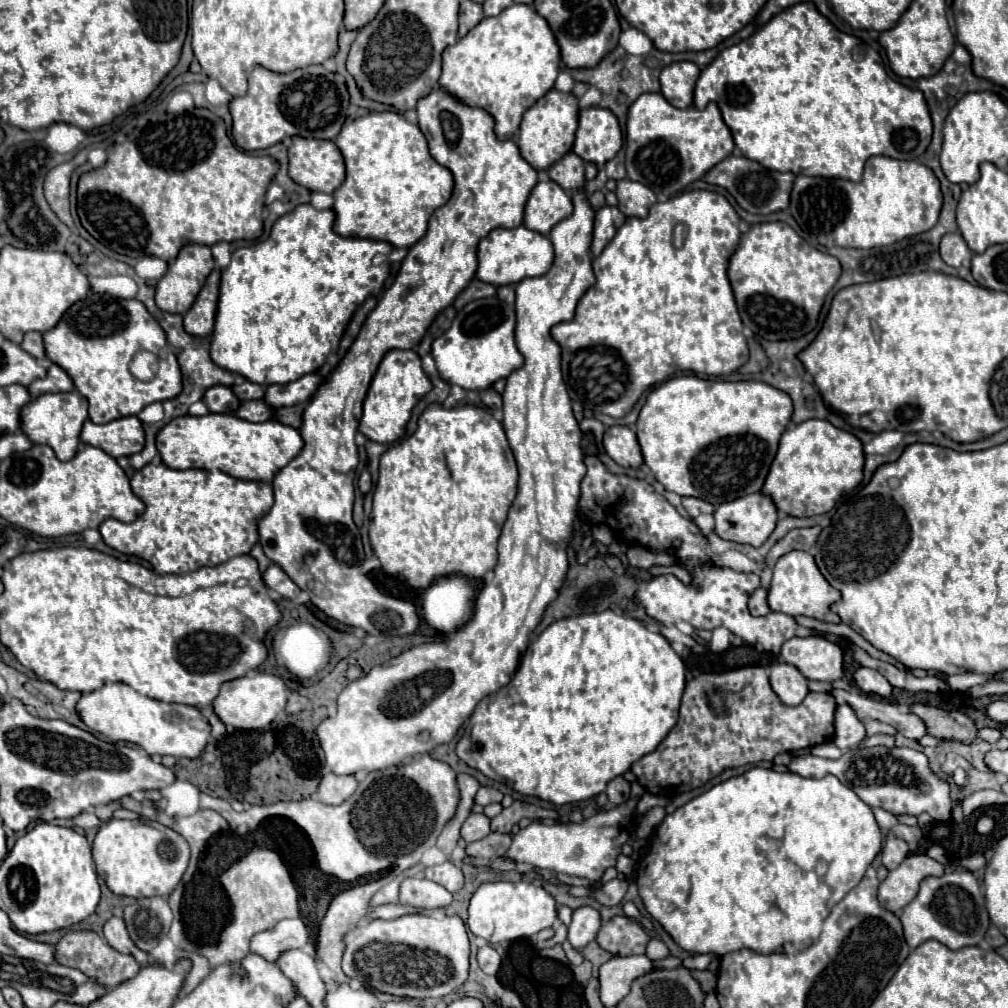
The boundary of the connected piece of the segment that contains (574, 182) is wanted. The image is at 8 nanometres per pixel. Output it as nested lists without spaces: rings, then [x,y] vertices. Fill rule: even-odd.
[[[567,153],[561,161],[557,161],[553,167],[549,167],[547,175],[559,183],[565,191],[569,189],[581,189],[585,183],[585,161],[577,157],[575,153]]]

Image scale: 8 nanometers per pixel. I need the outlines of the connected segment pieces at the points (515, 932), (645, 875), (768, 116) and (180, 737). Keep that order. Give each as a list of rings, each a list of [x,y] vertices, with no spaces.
[[[495,881],[495,883],[483,883],[473,893],[469,901],[469,931],[477,937],[483,937],[487,943],[501,943],[501,941],[513,941],[521,937],[531,937],[541,929],[553,927],[557,921],[557,905],[555,899],[543,889],[535,887],[529,881],[509,883],[509,881]]]
[[[753,767],[747,773],[739,777],[731,777],[703,795],[691,799],[671,815],[663,819],[663,823],[657,827],[649,853],[643,859],[643,867],[637,875],[637,887],[639,895],[643,899],[645,909],[651,913],[655,921],[673,937],[673,941],[689,951],[689,953],[713,953],[713,955],[727,955],[741,949],[751,949],[761,955],[771,955],[777,951],[785,951],[785,955],[793,955],[793,951],[803,951],[811,943],[817,941],[817,935],[821,935],[823,921],[827,919],[833,905],[837,905],[865,875],[867,867],[875,859],[875,855],[881,849],[881,829],[873,817],[873,811],[867,803],[863,803],[849,787],[845,787],[837,777],[827,775],[823,779],[807,779],[795,773],[787,771],[773,771],[763,767]]]
[[[797,3],[785,11],[781,11],[779,15],[775,15],[759,33],[751,35],[749,39],[723,49],[699,75],[697,79],[697,87],[695,87],[695,107],[697,109],[705,109],[707,103],[717,101],[723,121],[729,125],[735,145],[739,147],[739,151],[747,157],[753,159],[757,163],[761,163],[765,169],[773,169],[773,171],[791,171],[797,175],[797,171],[801,175],[811,175],[811,177],[839,177],[839,179],[849,179],[849,181],[859,181],[863,175],[863,165],[869,157],[873,155],[887,155],[893,159],[917,159],[919,155],[925,153],[927,145],[931,143],[931,115],[925,103],[925,97],[921,95],[921,91],[913,91],[907,89],[905,85],[893,81],[877,51],[873,51],[867,43],[863,43],[861,39],[853,37],[853,35],[845,35],[841,31],[837,31],[817,9],[813,3]]]
[[[105,683],[97,691],[83,693],[77,703],[81,721],[91,729],[107,737],[109,741],[129,741],[145,749],[149,755],[173,755],[173,757],[197,757],[209,741],[209,721],[197,707],[171,705],[149,699],[125,683]]]

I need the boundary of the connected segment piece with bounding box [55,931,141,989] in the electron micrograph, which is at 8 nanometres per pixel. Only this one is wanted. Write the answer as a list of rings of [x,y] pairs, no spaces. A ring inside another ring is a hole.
[[[69,931],[55,947],[55,959],[61,965],[67,967],[75,967],[79,971],[83,971],[87,977],[97,977],[99,983],[103,983],[107,989],[119,987],[121,983],[133,979],[133,975],[137,975],[137,971],[141,969],[139,963],[131,957],[131,955],[123,955],[115,949],[111,949],[105,939],[101,939],[95,931]]]

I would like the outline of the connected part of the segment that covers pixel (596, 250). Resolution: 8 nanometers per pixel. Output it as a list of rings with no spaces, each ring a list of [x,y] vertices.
[[[601,207],[595,213],[595,227],[593,227],[593,243],[591,243],[591,253],[593,257],[597,257],[603,247],[613,239],[613,235],[617,233],[617,229],[623,225],[625,215],[617,209],[617,207]]]

